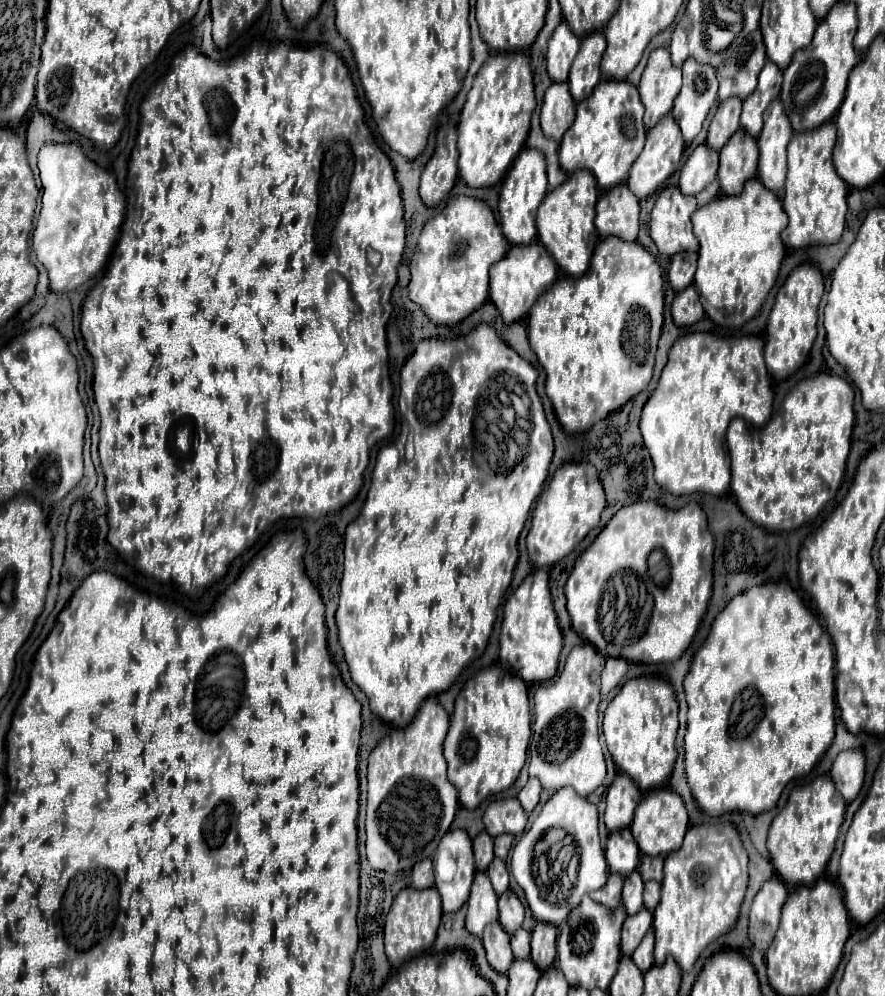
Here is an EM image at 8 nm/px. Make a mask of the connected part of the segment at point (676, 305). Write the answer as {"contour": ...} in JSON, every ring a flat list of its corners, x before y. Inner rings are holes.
{"contour":[[694,285,686,287,684,291,680,291,672,303,672,317,674,323,680,327,688,327,694,325,696,321,700,321,704,317,704,309,698,301,698,293,694,289]]}

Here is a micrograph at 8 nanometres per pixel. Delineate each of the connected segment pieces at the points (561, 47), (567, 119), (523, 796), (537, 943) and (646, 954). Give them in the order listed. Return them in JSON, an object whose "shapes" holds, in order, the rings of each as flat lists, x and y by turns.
{"shapes":[[[562,21,548,39,546,63,548,63,548,75,552,81,568,81,568,73,578,53,578,45,580,45,580,39,572,33,570,25]],[[552,83,544,93,542,111,540,111,540,123,544,135,552,137,554,141,560,141,562,133,574,121,574,109,576,109,576,101,572,99,568,85]],[[530,777,528,783,524,785,524,789,518,793,518,799,520,799,522,807,524,807,528,813,536,807,536,803,538,803,538,799,540,799,540,791,542,791,540,781,536,781,534,777]],[[536,923,532,929,532,961,540,971,548,969,548,965,554,965,556,957,556,937,558,929,548,923]],[[650,929,650,931,644,935,644,939,640,941,638,949,636,949,634,955,632,955,632,961,638,965,640,971,646,971,646,969,650,969,650,967,654,965,652,953,654,953,654,929]]]}

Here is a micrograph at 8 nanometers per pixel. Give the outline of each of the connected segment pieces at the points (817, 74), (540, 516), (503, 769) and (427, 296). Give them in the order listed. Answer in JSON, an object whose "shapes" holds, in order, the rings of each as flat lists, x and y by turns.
{"shapes":[[[838,1,830,9,830,13,818,23,812,43,794,53,792,63,784,71,780,99,796,133,816,129,816,125,822,125,836,115,840,101,844,99,848,73,858,61,858,53,852,45,856,25,856,3]],[[568,461,558,467,554,475,548,477,532,511,532,527,526,537,526,547,534,567,550,567,566,557,598,525,604,505,606,495,594,465,584,461]],[[490,665,480,669,458,693,450,729,444,739,448,779,466,809,476,809,488,795,508,789,526,761,530,741,530,703,526,683]],[[456,195,420,231,410,263,410,297,436,325,454,325,488,299,488,269,508,251,492,209,474,197]]]}

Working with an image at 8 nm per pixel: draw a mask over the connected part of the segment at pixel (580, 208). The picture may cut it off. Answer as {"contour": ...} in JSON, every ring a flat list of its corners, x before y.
{"contour":[[582,169,580,173,570,173,568,181,546,193,544,201,540,203,538,219,536,219,538,239,548,249,548,253,556,257,558,267,570,277,580,277,588,269,592,249,598,241,598,233,594,227,594,207,598,195,600,191,596,179,592,177,592,173]]}

